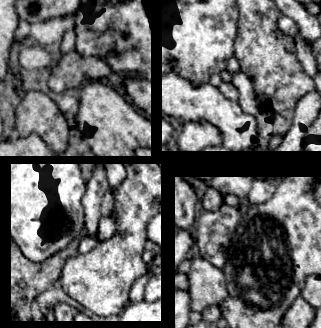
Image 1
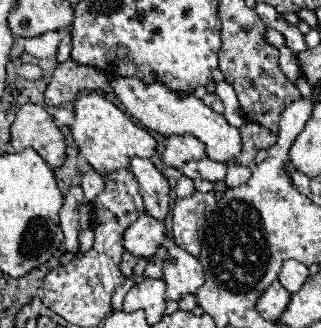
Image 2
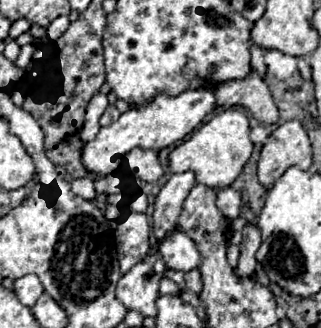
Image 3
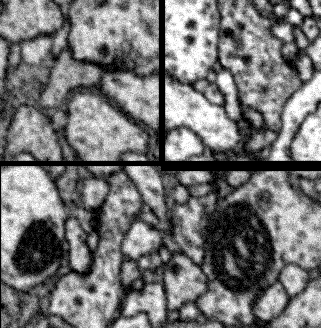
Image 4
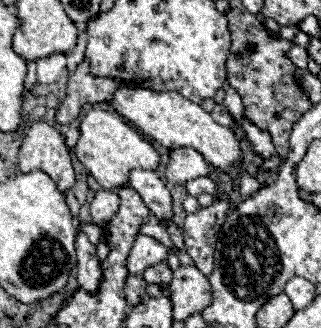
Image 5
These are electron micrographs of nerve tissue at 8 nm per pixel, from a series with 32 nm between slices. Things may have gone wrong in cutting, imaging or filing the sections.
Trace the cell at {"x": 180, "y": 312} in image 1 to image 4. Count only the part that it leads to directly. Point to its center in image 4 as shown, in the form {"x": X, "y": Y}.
{"x": 153, "y": 300}

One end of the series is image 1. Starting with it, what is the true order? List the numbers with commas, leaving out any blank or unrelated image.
1, 2, 3, 4, 5

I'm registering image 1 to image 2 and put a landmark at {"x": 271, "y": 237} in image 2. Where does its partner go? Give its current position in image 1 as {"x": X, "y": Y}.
{"x": 296, "y": 252}

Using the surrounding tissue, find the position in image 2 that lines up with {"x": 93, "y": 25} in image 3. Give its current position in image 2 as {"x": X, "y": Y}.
{"x": 231, "y": 11}

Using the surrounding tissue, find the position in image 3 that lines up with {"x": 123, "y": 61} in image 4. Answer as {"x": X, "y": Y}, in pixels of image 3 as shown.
{"x": 194, "y": 79}

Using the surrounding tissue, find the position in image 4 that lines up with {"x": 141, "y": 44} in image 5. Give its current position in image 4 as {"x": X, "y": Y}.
{"x": 125, "y": 26}

